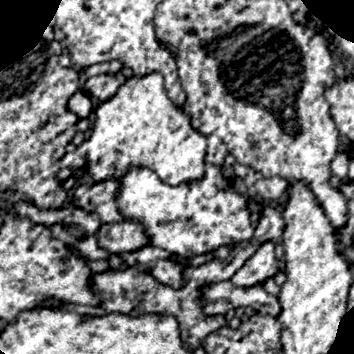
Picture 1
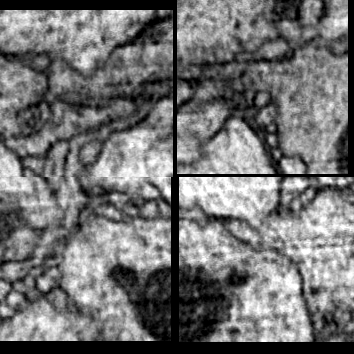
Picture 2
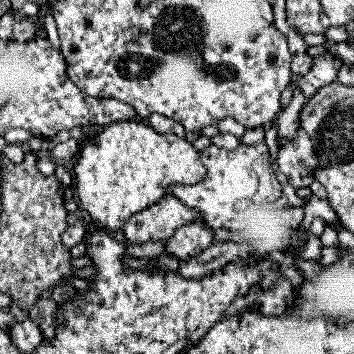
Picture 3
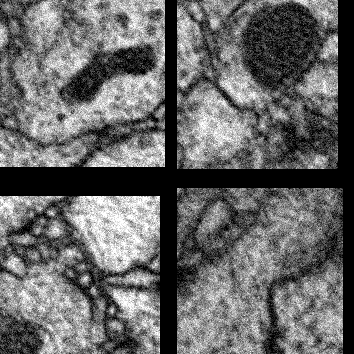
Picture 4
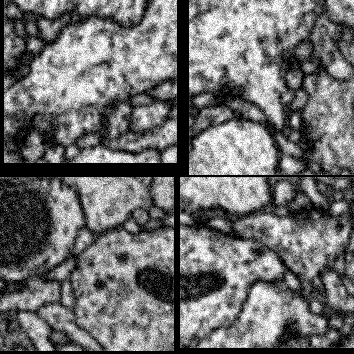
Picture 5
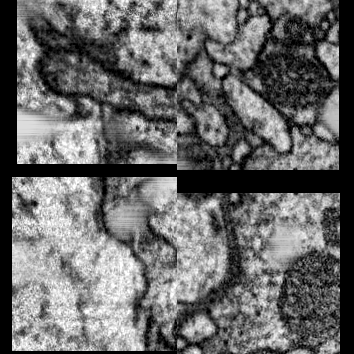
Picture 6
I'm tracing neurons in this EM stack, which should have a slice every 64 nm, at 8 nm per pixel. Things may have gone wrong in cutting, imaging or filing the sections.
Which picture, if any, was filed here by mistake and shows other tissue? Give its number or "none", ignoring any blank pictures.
6

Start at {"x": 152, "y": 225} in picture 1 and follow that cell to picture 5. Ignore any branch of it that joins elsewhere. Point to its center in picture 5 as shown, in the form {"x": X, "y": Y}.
{"x": 109, "y": 192}

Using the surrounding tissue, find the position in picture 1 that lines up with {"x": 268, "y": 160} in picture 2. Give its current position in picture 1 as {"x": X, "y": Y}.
{"x": 93, "y": 124}

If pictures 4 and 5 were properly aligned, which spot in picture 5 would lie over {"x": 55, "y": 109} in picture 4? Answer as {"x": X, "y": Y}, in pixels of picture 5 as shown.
{"x": 247, "y": 274}

